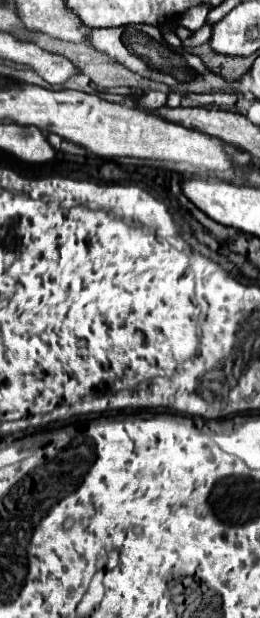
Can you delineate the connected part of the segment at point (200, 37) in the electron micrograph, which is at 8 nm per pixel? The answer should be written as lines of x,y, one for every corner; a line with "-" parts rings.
204,25
201,29
193,33
193,35
183,41
185,47
200,46
210,40
212,34
212,26

